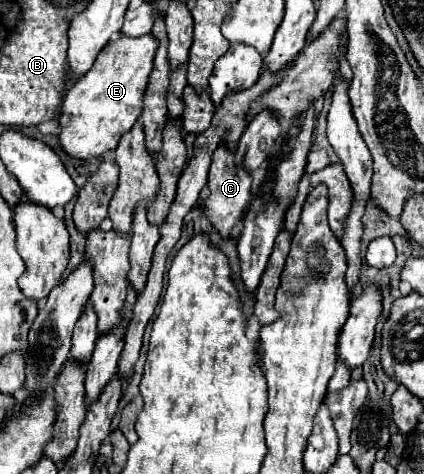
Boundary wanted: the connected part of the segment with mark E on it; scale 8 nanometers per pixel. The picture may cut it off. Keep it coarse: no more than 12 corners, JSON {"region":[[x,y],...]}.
{"region":[[115,38],[69,86],[59,146],[91,160],[143,112],[157,40]]}

